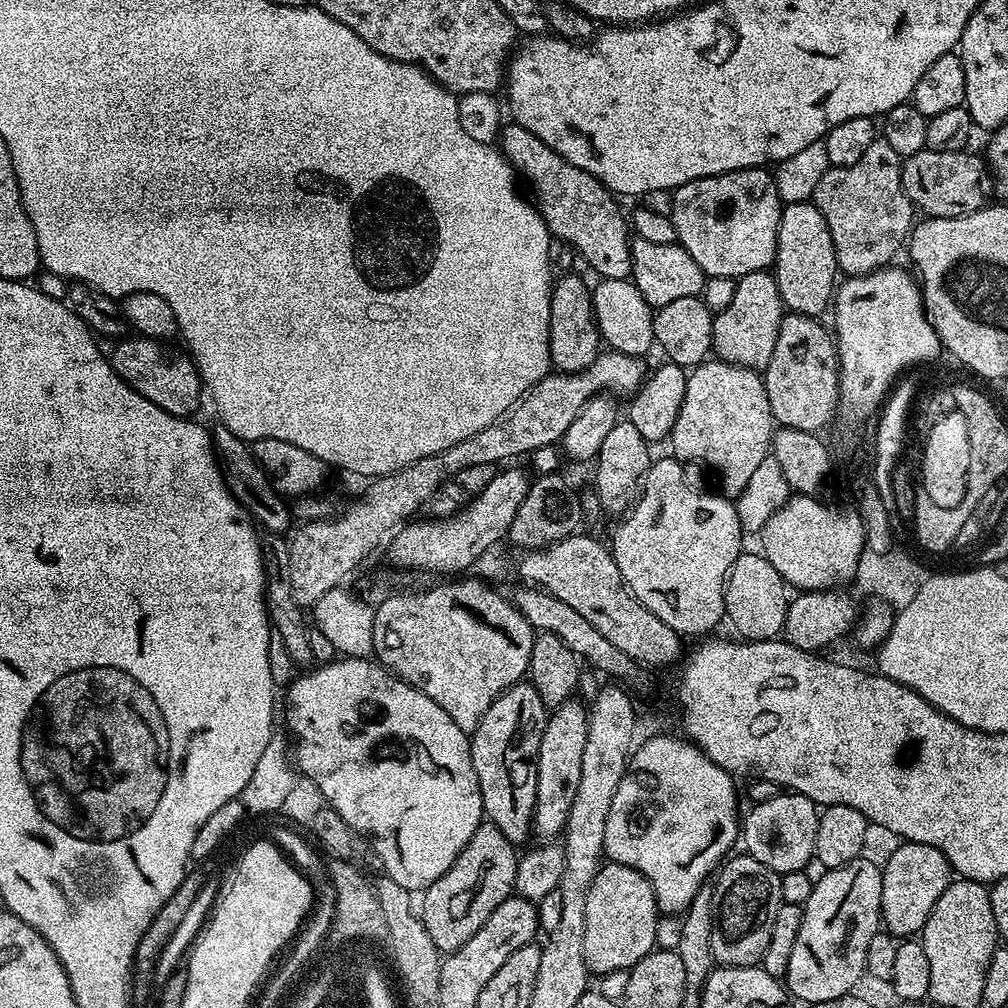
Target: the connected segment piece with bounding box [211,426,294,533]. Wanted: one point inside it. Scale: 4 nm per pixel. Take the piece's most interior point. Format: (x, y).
(245, 479)

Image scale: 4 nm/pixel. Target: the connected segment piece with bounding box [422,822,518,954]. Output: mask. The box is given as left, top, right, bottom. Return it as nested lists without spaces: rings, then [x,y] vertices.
[[[482,822],[450,870],[446,870],[446,874],[442,874],[442,878],[435,880],[429,888],[423,889],[422,919],[426,934],[430,934],[441,954],[456,952],[466,946],[466,942],[482,930],[486,918],[490,918],[490,914],[494,914],[494,910],[513,895],[517,859],[517,845],[509,842],[496,825]]]

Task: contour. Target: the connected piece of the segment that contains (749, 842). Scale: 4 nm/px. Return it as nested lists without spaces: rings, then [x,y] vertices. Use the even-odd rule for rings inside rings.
[[[791,790],[781,791],[780,795],[770,798],[769,801],[753,803],[752,809],[746,812],[742,820],[742,844],[745,844],[747,855],[752,856],[762,866],[778,873],[803,872],[806,862],[816,854],[816,835],[818,834],[818,822],[820,812],[818,805],[810,798]]]

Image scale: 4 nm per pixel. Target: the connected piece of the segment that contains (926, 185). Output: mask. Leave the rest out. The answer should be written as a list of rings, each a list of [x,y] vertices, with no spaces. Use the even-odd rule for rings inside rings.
[[[924,149],[901,161],[902,188],[919,213],[924,212],[925,217],[958,217],[985,205],[986,190],[990,188],[987,163],[971,152]]]

